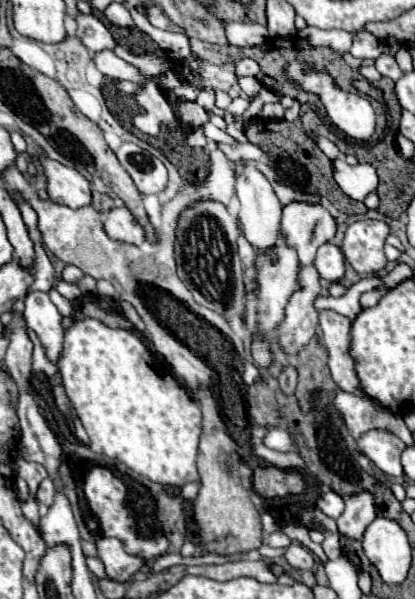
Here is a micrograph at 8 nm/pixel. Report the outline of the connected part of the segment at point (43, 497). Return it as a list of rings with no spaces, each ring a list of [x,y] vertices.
[[[50,478],[44,479],[38,488],[38,501],[50,507],[54,503],[55,486]]]

